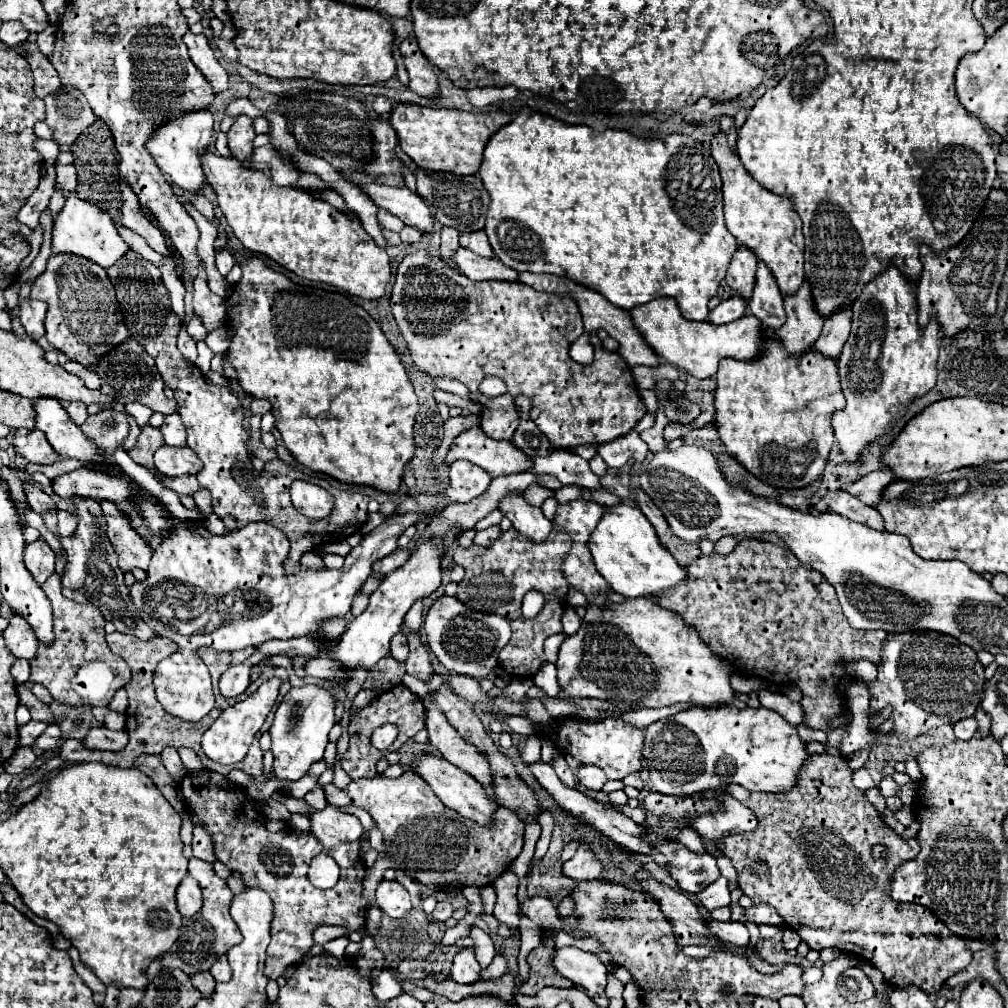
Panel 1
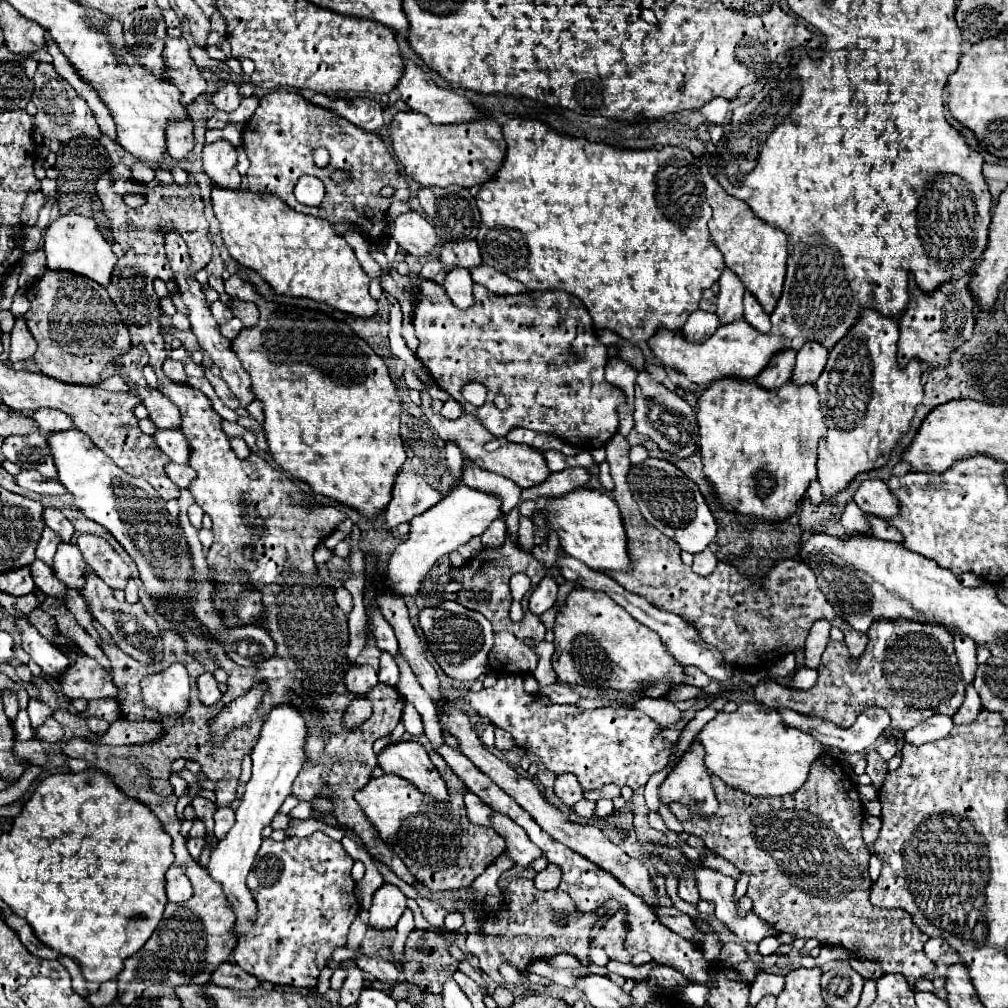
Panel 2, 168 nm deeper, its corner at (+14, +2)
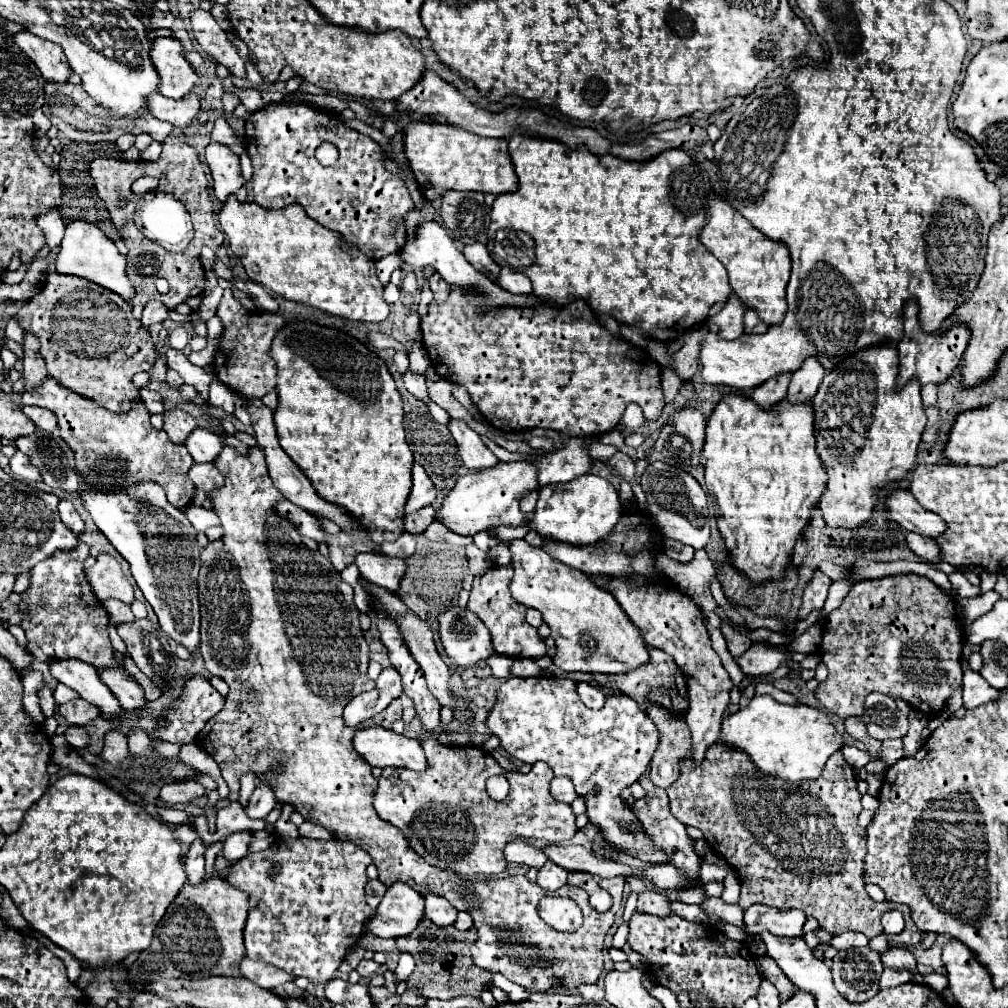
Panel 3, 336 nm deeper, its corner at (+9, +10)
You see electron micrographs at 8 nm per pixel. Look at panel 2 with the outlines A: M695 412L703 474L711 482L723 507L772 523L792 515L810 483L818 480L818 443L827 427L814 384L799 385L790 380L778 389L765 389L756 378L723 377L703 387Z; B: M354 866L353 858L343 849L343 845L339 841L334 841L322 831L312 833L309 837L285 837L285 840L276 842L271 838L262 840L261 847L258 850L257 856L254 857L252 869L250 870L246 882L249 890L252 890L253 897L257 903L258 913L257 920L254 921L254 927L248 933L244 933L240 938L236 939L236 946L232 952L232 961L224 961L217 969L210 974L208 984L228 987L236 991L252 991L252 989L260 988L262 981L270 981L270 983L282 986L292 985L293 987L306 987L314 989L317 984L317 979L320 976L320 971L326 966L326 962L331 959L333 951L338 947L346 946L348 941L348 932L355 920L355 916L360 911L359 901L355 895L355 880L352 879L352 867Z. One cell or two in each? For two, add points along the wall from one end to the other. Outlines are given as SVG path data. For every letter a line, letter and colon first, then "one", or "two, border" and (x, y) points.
A: one
B: two, border (232, 961), (250, 975), (253, 975), (260, 983)

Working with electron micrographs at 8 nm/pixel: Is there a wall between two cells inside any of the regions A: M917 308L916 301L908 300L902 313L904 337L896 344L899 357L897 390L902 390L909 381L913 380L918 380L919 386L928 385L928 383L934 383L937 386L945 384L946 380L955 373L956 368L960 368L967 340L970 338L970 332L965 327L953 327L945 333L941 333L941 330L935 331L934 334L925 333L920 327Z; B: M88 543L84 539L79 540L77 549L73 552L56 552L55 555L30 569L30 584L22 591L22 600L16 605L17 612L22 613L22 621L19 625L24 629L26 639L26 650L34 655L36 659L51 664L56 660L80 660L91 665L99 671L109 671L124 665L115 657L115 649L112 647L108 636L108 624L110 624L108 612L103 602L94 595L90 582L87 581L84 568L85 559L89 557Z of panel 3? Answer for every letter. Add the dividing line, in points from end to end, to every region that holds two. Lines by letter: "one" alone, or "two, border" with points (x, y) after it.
A: one
B: one

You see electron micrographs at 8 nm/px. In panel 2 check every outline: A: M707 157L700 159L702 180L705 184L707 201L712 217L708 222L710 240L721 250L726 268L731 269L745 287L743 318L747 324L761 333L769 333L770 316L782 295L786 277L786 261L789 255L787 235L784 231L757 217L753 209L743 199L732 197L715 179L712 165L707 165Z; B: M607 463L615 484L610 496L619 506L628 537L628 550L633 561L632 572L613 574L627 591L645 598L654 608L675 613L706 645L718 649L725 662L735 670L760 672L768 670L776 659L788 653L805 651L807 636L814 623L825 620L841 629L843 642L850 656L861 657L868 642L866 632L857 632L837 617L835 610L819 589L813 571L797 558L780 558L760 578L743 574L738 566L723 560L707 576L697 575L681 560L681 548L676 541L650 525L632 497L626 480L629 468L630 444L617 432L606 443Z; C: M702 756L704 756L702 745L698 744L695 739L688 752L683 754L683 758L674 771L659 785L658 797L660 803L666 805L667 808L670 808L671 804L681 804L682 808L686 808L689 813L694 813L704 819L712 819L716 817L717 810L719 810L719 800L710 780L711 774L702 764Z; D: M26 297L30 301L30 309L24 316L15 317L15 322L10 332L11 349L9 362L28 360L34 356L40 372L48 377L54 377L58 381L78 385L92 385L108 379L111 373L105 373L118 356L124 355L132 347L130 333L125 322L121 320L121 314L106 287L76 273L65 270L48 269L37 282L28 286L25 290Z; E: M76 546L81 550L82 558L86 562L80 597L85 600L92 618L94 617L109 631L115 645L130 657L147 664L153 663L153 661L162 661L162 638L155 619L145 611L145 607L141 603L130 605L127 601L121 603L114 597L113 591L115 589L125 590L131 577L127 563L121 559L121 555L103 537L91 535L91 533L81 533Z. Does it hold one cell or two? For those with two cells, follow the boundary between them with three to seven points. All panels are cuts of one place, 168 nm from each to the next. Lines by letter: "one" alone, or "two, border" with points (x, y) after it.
A: two, border (746, 290), (756, 298), (768, 314)
B: one
C: one
D: two, border (24, 316), (28, 331), (36, 343), (34, 355)
E: two, border (86, 564), (99, 577), (113, 590)

